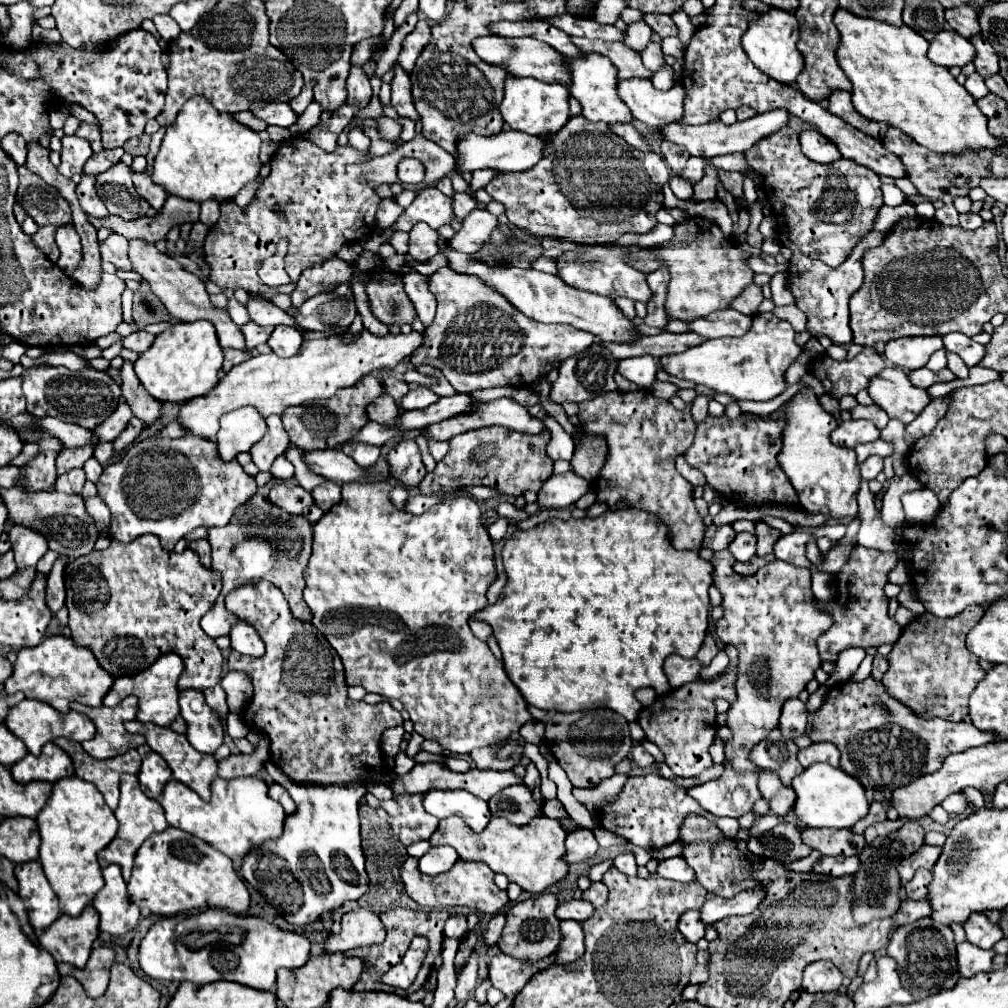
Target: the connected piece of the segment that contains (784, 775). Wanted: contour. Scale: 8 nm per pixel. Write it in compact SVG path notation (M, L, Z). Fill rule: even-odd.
M783 740L777 744L761 742L753 748L753 752L749 754L749 760L759 766L761 770L773 770L781 776L783 784L791 784L793 776L797 776L799 772L803 772L803 766L797 760L797 746L791 740Z

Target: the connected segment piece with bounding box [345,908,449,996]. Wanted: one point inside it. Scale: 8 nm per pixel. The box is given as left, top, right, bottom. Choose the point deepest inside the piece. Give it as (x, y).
(402, 924)

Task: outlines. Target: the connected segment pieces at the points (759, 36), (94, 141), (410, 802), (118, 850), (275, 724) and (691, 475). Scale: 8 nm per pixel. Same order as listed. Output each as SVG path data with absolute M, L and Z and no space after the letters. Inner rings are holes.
M771 8L769 12L761 14L759 20L749 24L749 30L743 36L743 50L747 52L747 56L751 58L751 62L765 72L767 76L771 76L777 82L783 84L795 84L799 72L803 70L803 56L797 50L797 40L799 40L799 24L797 18L791 12L779 10L779 8Z
M81 122L79 130L77 130L75 134L77 134L77 136L81 136L81 138L85 138L85 140L89 140L89 144L91 144L93 152L101 152L101 150L103 150L103 146L101 146L101 132L99 132L99 128L97 128L97 126Z
M421 794L415 796L397 796L395 800L401 806L401 814L389 818L389 824L395 832L395 836L409 846L421 840L429 840L433 830L437 828L439 820L431 814L427 814L421 806Z
M123 774L121 776L121 800L119 800L119 808L115 810L115 816L119 820L119 832L117 836L111 840L111 844L107 848L103 848L99 852L99 858L109 862L109 864L119 864L121 870L123 870L123 878L125 882L129 880L131 876L131 868L133 868L133 860L135 860L135 854L137 850L141 848L141 844L155 832L163 832L169 822L165 820L163 816L163 808L157 800L153 798L147 798L143 792L141 792L141 786L139 786L139 780L137 776L131 776L131 774Z
M261 580L257 584L245 584L229 592L225 604L227 610L233 610L237 618L259 628L259 636L267 646L261 658L241 656L239 652L231 650L227 666L229 670L245 672L253 680L255 692L243 710L243 720L249 726L253 726L253 730L269 738L269 750L271 750L269 760L277 764L291 780L311 786L345 786L351 784L353 780L369 782L389 776L391 772L385 766L381 736L387 728L403 724L401 714L389 702L367 704L363 700L361 702L349 700L341 658L311 622L301 622L291 614L289 604L283 598L281 590L275 588L271 582Z
M683 456L677 458L677 472L679 472L689 484L693 484L693 486L701 486L701 484L705 484L705 476L703 476L699 470L691 468L691 466L685 462Z

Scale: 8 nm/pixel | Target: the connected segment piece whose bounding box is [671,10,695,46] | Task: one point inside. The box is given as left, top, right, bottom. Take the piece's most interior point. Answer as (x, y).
(686, 29)

